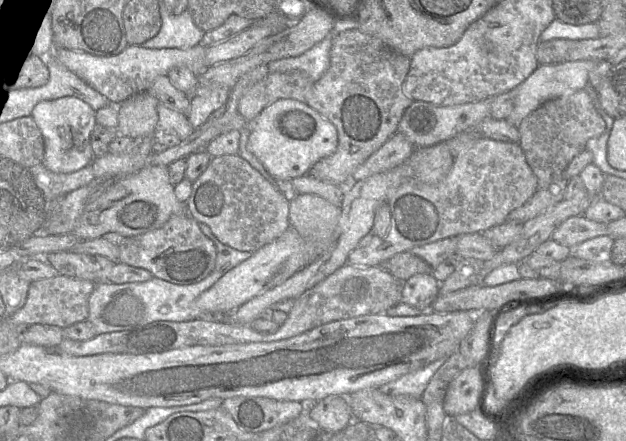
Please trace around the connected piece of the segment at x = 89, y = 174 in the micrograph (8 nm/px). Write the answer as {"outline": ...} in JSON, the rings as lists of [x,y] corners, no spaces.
{"outline":[[[41,162],[33,165],[29,171],[35,184],[42,191],[46,203],[89,184],[95,178],[90,164],[70,173],[55,173]]]}

